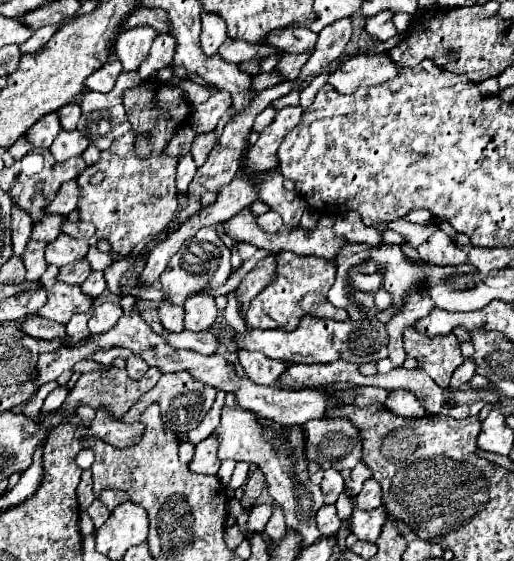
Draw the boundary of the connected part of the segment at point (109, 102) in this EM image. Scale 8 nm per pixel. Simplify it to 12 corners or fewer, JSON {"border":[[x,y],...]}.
{"border":[[122,90],[86,92],[78,132],[98,150],[126,134]]}

